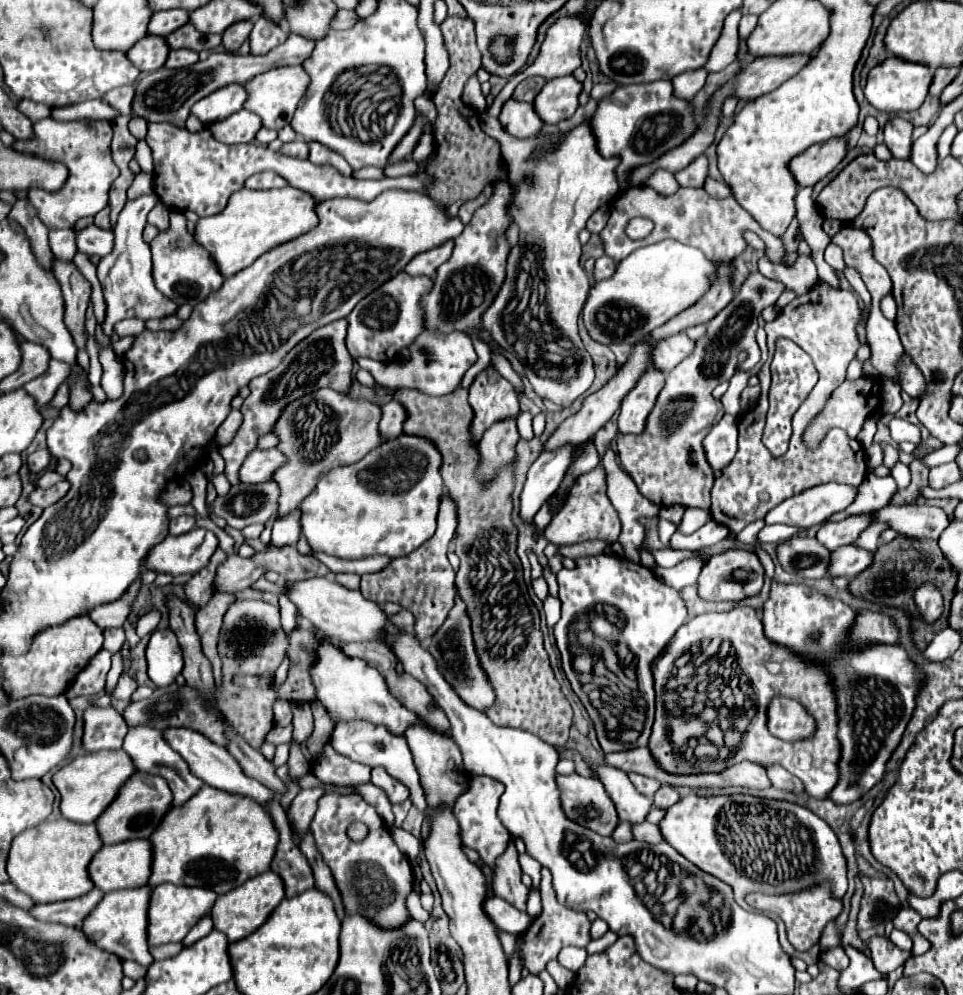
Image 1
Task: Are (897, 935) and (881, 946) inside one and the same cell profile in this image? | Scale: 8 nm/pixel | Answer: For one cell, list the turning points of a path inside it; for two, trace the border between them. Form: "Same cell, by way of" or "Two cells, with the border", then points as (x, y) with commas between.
Two cells, with the border (889, 937), (890, 940), (898, 948), (900, 948), (900, 950), (903, 950), (905, 952), (911, 952)

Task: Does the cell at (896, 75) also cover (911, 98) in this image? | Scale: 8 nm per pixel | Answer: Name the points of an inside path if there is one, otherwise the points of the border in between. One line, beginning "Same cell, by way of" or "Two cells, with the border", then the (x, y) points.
Same cell, by way of (910, 85)

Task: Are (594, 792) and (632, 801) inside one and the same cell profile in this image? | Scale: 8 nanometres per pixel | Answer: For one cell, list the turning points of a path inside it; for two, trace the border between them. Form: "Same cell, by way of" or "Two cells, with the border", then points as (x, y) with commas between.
Two cells, with the border (591, 777), (599, 780), (604, 785), (610, 800), (616, 807), (619, 821)

